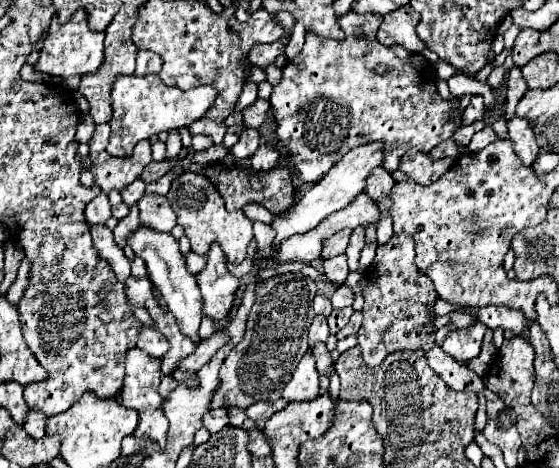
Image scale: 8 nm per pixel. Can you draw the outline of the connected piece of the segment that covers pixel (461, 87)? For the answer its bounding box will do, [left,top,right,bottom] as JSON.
[447,74,497,110]

